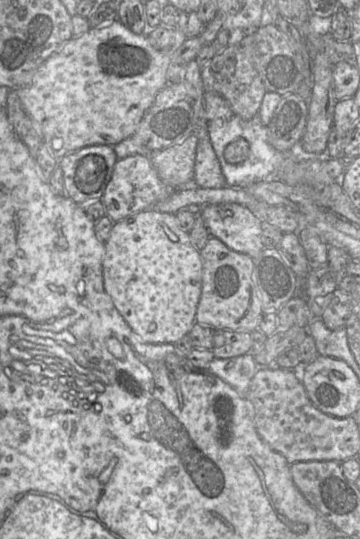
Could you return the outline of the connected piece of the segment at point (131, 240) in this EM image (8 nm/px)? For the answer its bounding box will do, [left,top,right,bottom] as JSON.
[102,209,202,344]

